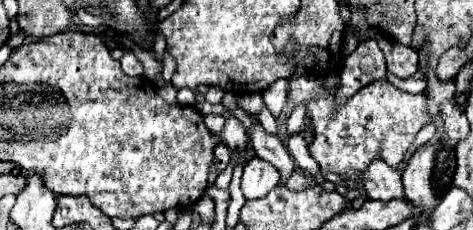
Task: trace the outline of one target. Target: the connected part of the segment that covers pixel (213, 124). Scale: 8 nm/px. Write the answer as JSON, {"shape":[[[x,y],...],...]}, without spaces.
{"shape":[[[208,114],[204,116],[204,122],[210,132],[217,133],[223,128],[225,118],[222,115]]]}

